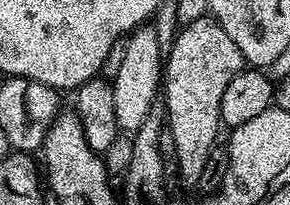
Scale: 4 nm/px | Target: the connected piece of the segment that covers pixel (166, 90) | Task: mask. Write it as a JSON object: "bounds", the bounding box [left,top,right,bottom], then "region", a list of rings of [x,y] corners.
{"bounds":[161,16,244,184],"region":[[[210,16],[182,27],[166,51],[161,81],[165,126],[173,132],[176,144],[174,165],[179,165],[180,176],[191,184],[198,183],[201,172],[205,172],[205,160],[209,160],[209,152],[217,144],[215,137],[221,131],[221,96],[229,80],[244,69],[241,48],[229,40],[229,32]]]}

